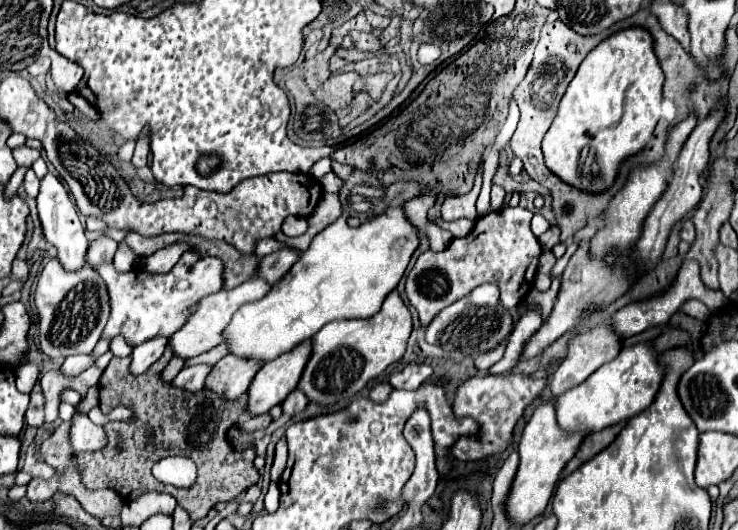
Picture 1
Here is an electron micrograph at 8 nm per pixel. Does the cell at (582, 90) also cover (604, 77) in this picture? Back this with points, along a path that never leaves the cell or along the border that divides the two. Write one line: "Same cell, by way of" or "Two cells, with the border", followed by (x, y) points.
Same cell, by way of (587, 84)

